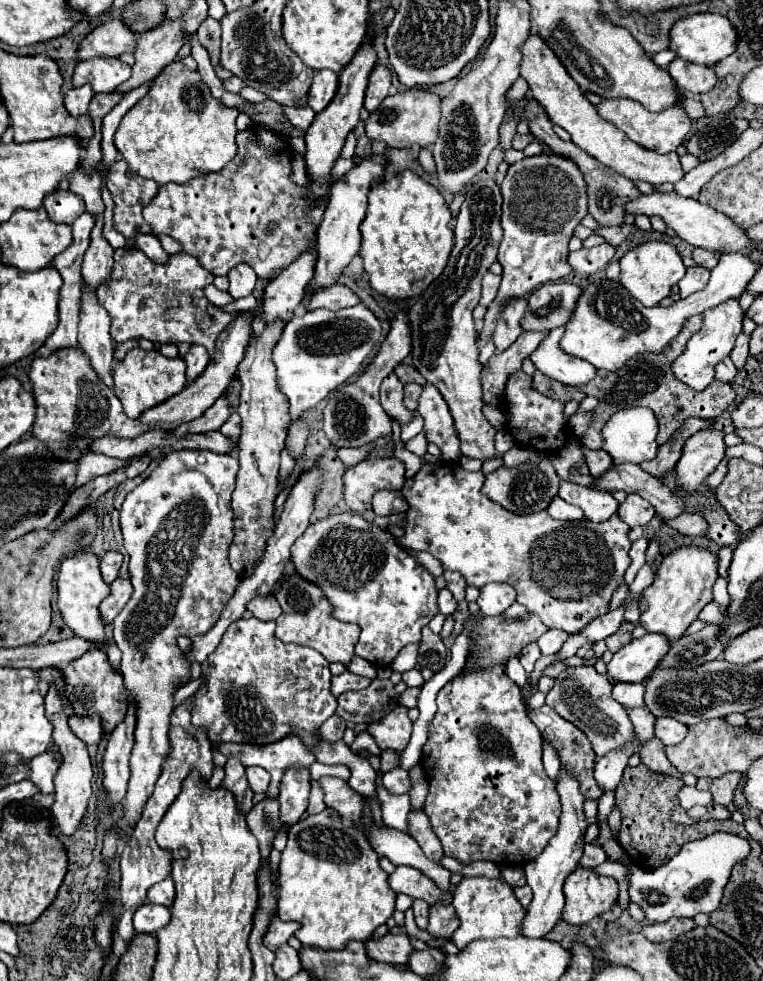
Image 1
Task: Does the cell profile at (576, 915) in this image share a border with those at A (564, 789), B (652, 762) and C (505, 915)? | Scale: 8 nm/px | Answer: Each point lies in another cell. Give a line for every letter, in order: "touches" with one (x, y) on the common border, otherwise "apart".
A: touches (562, 890)
B: apart
C: apart

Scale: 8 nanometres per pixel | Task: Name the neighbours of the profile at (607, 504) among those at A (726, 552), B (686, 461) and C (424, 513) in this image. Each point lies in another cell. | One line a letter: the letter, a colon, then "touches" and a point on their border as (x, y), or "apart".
A: apart
B: apart
C: touches (600, 521)

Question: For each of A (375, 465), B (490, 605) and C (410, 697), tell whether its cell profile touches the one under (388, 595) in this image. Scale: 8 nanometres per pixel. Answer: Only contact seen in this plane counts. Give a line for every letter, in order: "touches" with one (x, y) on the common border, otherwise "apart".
A: touches (353, 511)
B: apart
C: apart

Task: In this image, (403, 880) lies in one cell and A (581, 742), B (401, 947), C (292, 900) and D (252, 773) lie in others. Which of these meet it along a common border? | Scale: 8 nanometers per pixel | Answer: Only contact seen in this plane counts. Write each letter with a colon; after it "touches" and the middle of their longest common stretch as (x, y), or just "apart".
A: apart
B: apart
C: touches (390, 886)
D: apart

